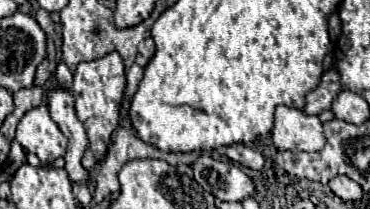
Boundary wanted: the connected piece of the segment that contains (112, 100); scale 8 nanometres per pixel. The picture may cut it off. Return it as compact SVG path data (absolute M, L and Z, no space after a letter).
M112 51L100 59L94 59L94 61L78 63L78 67L76 67L70 93L74 95L74 101L76 101L76 115L82 121L86 135L90 139L90 145L88 145L84 159L82 159L82 165L86 169L92 169L106 155L112 131L118 127L118 115L120 115L124 87L126 87L124 61L116 51Z

